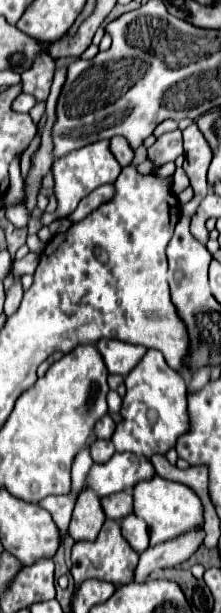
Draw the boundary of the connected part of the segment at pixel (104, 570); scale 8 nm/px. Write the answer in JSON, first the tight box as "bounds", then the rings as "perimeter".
{"bounds":[71,520,139,594],"perimeter":[[[105,520],[99,536],[93,542],[89,542],[89,540],[75,542],[71,560],[73,560],[71,576],[73,576],[75,582],[74,594],[79,588],[79,584],[83,584],[85,580],[91,580],[91,578],[105,580],[105,582],[111,582],[115,586],[133,582],[133,570],[135,570],[135,566],[138,564],[139,554],[135,550],[131,550],[131,546],[127,546],[127,540],[121,534],[119,522]]]}

